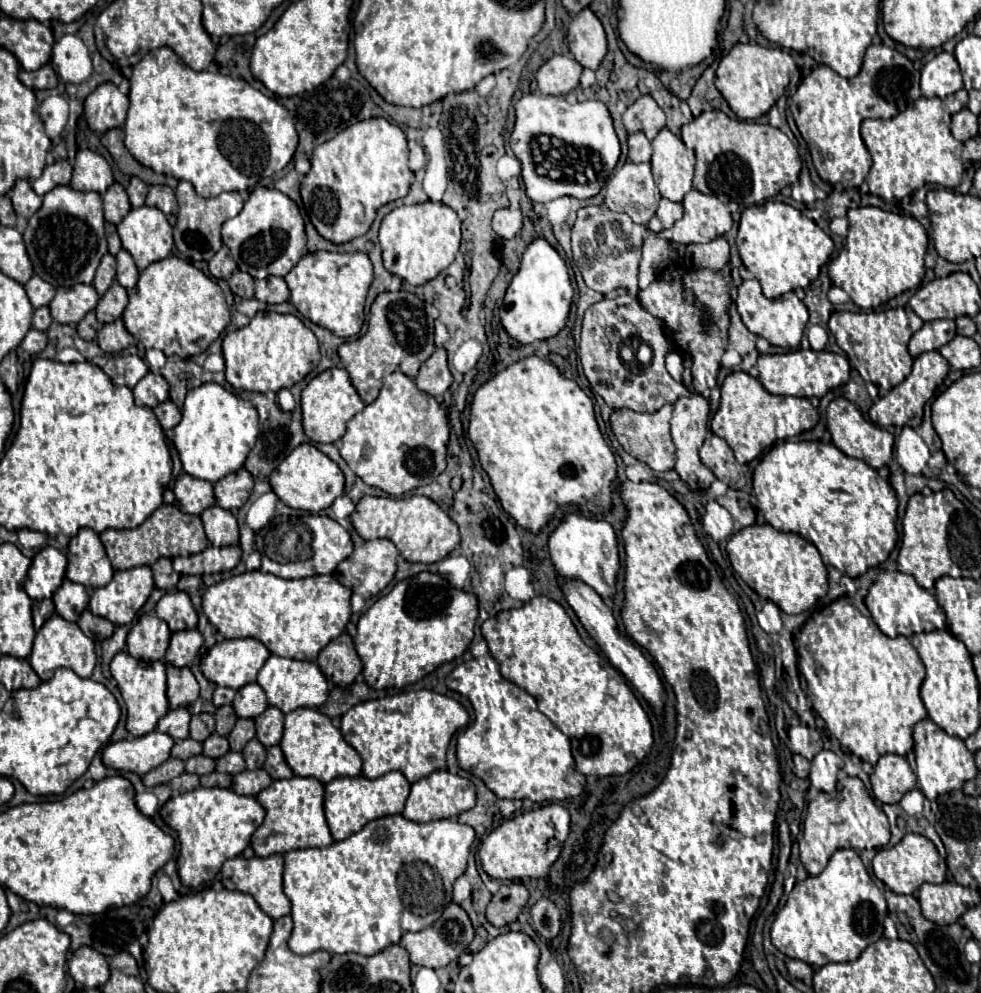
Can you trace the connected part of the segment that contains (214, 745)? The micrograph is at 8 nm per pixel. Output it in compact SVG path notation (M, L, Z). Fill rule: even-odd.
M211 734L205 742L203 742L203 754L209 758L221 758L223 754L229 752L229 742L227 738L219 736L219 734Z

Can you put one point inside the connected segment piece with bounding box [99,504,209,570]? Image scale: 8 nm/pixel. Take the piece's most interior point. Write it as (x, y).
(168, 532)

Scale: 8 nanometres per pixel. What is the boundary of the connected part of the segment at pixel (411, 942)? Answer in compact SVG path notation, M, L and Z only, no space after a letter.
M449 904L445 908L443 916L435 924L431 924L429 928L425 928L421 932L405 932L399 944L409 952L413 964L437 970L437 968L447 966L449 962L453 962L455 958L459 958L459 954L469 946L471 940L473 940L473 926L471 926L467 912L457 904Z

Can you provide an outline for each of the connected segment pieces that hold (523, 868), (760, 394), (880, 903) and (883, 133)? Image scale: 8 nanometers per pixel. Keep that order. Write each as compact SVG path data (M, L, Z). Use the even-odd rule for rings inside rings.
M547 804L535 810L523 812L501 826L497 826L481 844L479 860L483 870L497 880L515 880L523 876L545 878L549 880L549 870L553 862L559 858L561 847L568 838L571 818L568 810L561 804ZM549 840L554 846L549 846ZM557 840L557 842L556 842Z
M733 372L721 386L721 406L711 420L711 430L731 446L739 464L749 464L775 442L807 432L818 422L819 413L807 398L769 394L757 378Z
M851 848L837 850L819 876L795 884L771 926L771 940L785 956L821 968L831 962L857 960L869 944L883 938L885 918L885 896L857 852Z
M919 98L889 120L863 120L861 136L867 140L867 150L873 158L873 166L865 180L871 194L891 202L911 196L925 184L957 188L965 172L961 160L963 144L953 138L950 123L951 114L947 116L939 98Z

